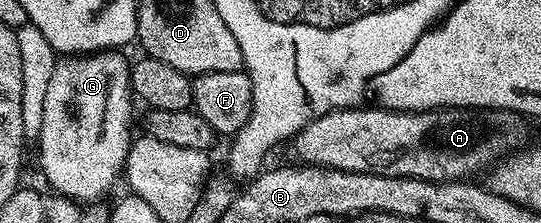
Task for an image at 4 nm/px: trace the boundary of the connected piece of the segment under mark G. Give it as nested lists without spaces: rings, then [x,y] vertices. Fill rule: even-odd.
[[[100,50],[96,54],[66,56],[55,65],[48,93],[44,99],[44,120],[36,139],[42,174],[58,194],[75,198],[81,204],[93,204],[105,199],[110,185],[119,181],[132,145],[130,138],[131,63],[118,50]]]

